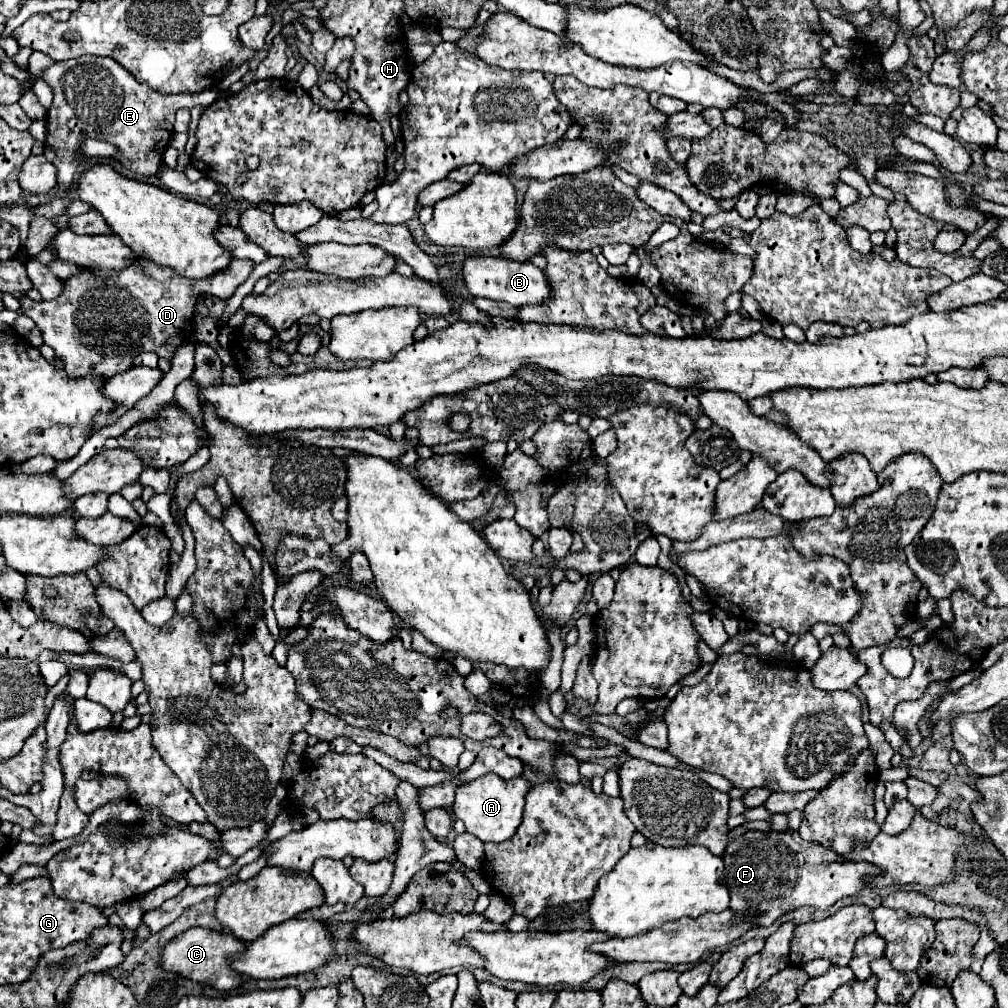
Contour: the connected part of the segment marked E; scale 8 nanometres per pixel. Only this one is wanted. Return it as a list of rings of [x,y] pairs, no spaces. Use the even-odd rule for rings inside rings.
[[[33,52],[27,70],[31,76],[41,76],[53,88],[55,94],[45,120],[49,130],[49,136],[45,140],[45,156],[51,164],[55,164],[57,184],[63,190],[67,190],[75,178],[75,170],[81,162],[77,146],[85,138],[101,138],[105,142],[111,142],[113,146],[119,148],[117,160],[123,166],[131,168],[137,174],[155,176],[159,170],[161,154],[167,148],[173,134],[175,112],[179,108],[209,106],[219,98],[217,88],[207,88],[191,96],[189,94],[163,96],[135,82],[135,78],[123,66],[103,56],[79,56],[57,62],[43,52]],[[81,132],[89,134],[81,136]]]

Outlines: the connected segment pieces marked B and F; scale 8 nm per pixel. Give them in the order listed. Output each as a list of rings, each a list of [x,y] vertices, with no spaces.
[[[469,256],[463,262],[463,282],[469,294],[503,300],[513,306],[535,306],[549,298],[549,286],[541,268],[531,262],[515,262],[505,256]]]
[[[751,830],[743,834],[739,840],[733,840],[727,844],[723,852],[725,862],[725,886],[731,892],[731,910],[735,914],[741,914],[745,910],[751,910],[757,914],[755,922],[759,926],[771,926],[777,918],[781,918],[785,912],[811,906],[817,910],[827,910],[837,900],[853,896],[869,886],[867,876],[879,876],[881,868],[869,862],[845,862],[845,858],[833,856],[831,850],[819,846],[817,842],[805,842],[799,838],[799,832],[787,830],[783,834],[779,832],[759,832]]]

